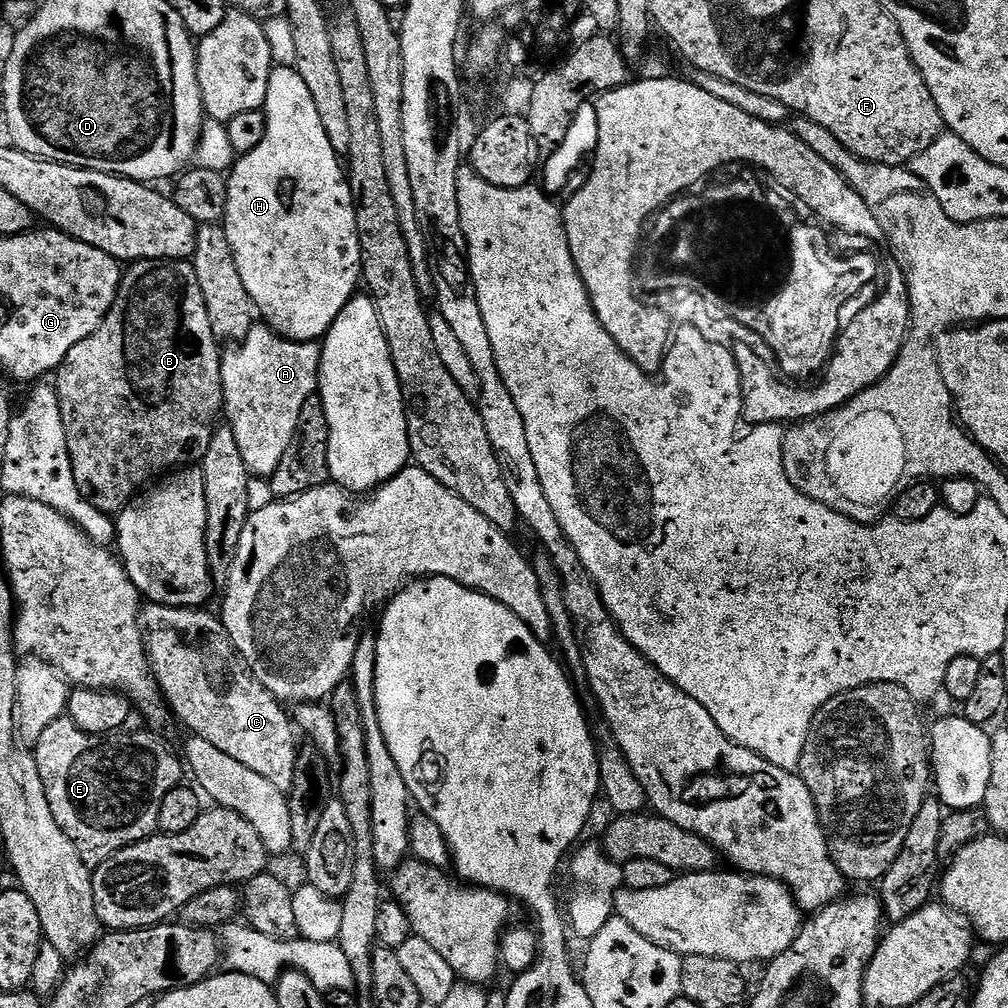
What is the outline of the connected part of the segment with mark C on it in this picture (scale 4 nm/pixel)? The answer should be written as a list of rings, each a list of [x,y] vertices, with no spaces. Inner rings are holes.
[[[149,603],[142,612],[142,627],[148,649],[148,663],[156,677],[160,693],[170,709],[189,728],[189,733],[198,738],[206,738],[210,746],[222,750],[222,754],[230,754],[234,762],[242,762],[242,766],[254,770],[254,774],[262,774],[266,782],[278,786],[278,790],[288,794],[294,786],[294,774],[298,743],[297,729],[294,720],[288,716],[285,705],[272,697],[251,672],[238,663],[238,653],[233,646],[228,631],[224,628],[223,619],[219,615],[211,616],[200,608],[175,608],[165,604]]]

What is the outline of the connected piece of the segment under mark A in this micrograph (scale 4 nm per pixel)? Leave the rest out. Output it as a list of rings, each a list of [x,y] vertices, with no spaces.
[[[267,326],[252,328],[247,340],[223,349],[220,373],[224,383],[226,420],[228,416],[227,423],[234,438],[238,438],[238,450],[242,450],[242,462],[246,462],[248,471],[253,477],[272,477],[278,470],[286,450],[290,450],[296,433],[300,431],[302,410],[306,402],[318,392],[321,353],[319,343],[286,340],[282,336],[277,336]]]

